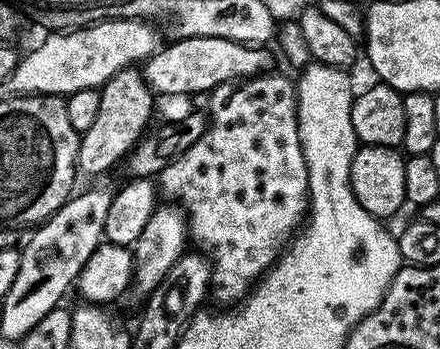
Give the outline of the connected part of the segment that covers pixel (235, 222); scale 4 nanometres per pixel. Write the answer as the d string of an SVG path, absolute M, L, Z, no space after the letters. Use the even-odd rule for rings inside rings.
M262 72L254 74L248 78L240 79L239 84L225 82L220 88L212 91L213 98L213 118L208 119L203 136L191 144L183 153L177 155L173 161L166 164L161 169L159 175L159 190L166 194L166 199L176 200L183 207L187 215L187 234L198 251L211 253L211 265L213 275L211 277L211 298L221 304L237 304L244 299L245 295L253 289L255 283L261 275L273 265L281 256L285 247L289 245L291 239L298 233L299 227L306 221L309 209L309 165L305 163L305 157L301 151L301 141L299 140L299 128L297 127L297 92L292 81L288 82L283 75L278 72Z

